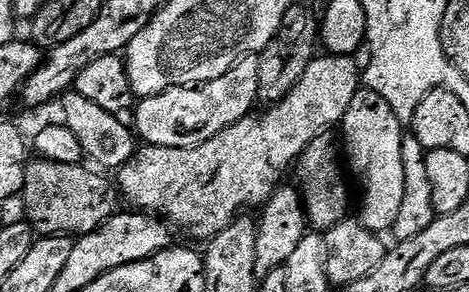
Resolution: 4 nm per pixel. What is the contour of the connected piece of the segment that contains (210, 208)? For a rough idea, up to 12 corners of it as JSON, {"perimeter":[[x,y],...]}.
{"perimeter":[[318,54],[198,147],[142,146],[124,202],[214,239],[268,203],[363,83]]}

